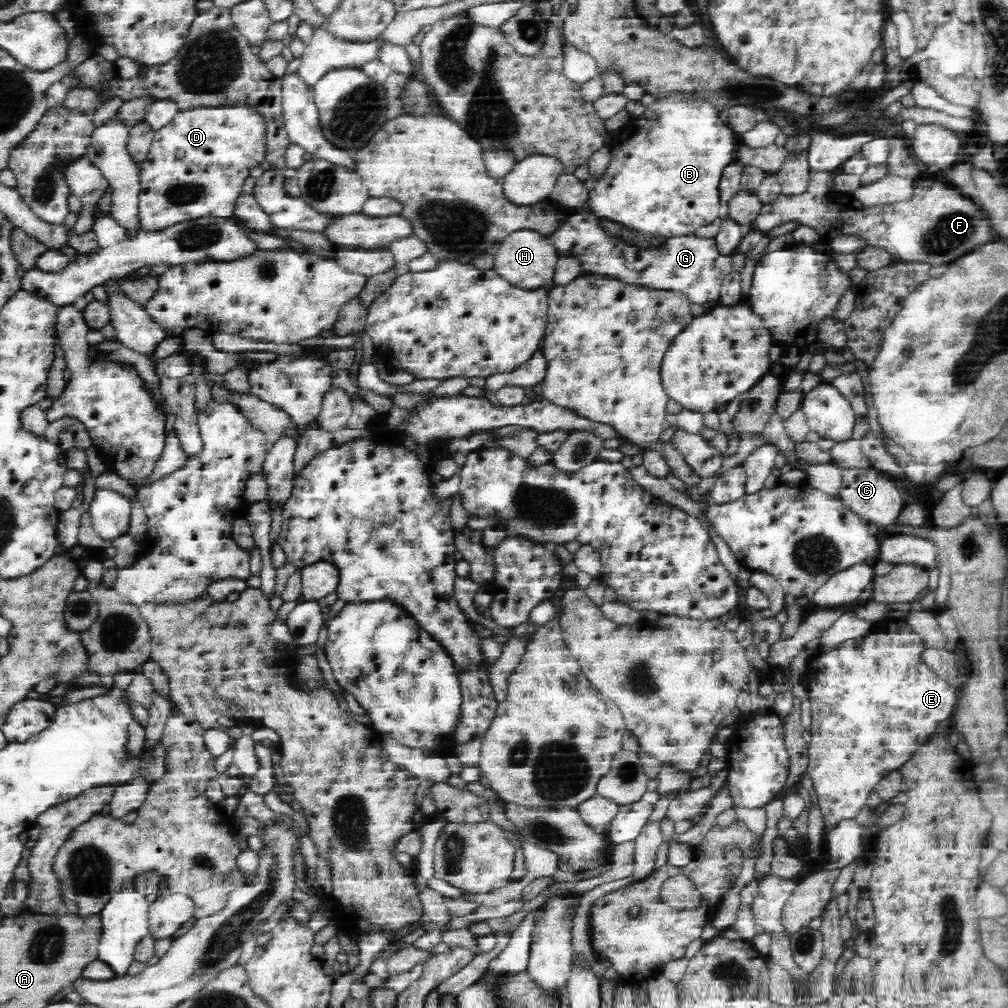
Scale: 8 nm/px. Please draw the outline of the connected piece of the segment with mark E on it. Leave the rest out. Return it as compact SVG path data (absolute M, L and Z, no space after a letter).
M888 618L883 621L876 621L872 624L869 633L861 638L854 638L854 640L844 640L842 644L838 644L834 650L824 652L819 650L815 655L811 655L808 662L806 674L804 674L804 682L806 682L805 689L807 690L807 700L811 704L812 722L810 722L810 742L806 743L806 752L808 757L807 773L812 777L813 787L816 791L816 798L818 798L818 808L822 812L824 818L824 834L828 835L838 824L848 821L856 820L860 810L866 806L867 798L870 792L874 792L876 784L886 778L888 774L894 770L900 770L912 758L912 753L916 752L927 740L928 737L934 734L940 726L942 720L946 720L955 709L958 702L958 690L954 688L956 685L948 685L932 667L928 666L922 658L922 654L926 650L923 639L912 630L908 622L900 620L890 620Z

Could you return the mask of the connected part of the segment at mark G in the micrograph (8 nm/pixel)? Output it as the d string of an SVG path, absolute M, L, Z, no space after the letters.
M589 210L570 213L570 218L565 220L566 222L561 223L560 228L550 236L552 238L552 245L558 249L558 256L572 255L580 259L585 274L590 272L603 275L608 274L610 278L618 278L618 280L624 280L628 284L640 284L651 289L682 293L690 301L690 304L706 304L710 300L718 302L720 287L724 277L732 272L734 253L720 253L719 246L716 245L716 239L712 237L702 238L695 234L679 236L667 238L666 244L658 247L640 248L633 244L628 244L618 237L608 235L599 225L599 219Z

